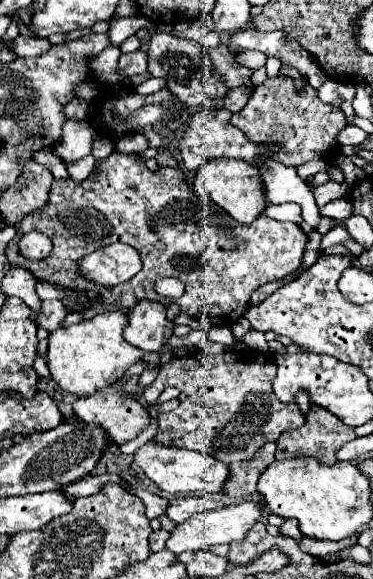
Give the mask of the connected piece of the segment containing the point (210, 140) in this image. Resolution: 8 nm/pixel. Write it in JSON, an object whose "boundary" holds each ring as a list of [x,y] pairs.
{"boundary":[[[219,109],[215,113],[199,111],[193,117],[193,121],[189,123],[189,127],[181,139],[181,157],[189,171],[201,169],[201,165],[205,165],[211,159],[241,159],[241,161],[247,161],[249,165],[255,163],[255,159],[259,155],[259,147],[255,143],[251,143],[239,129],[235,129],[235,125],[231,125],[229,119],[231,119],[229,111],[225,111],[225,109]]]}

